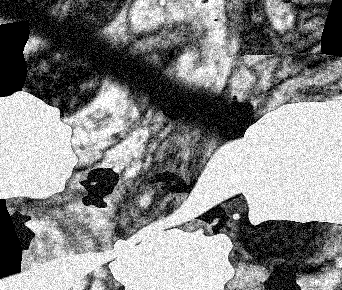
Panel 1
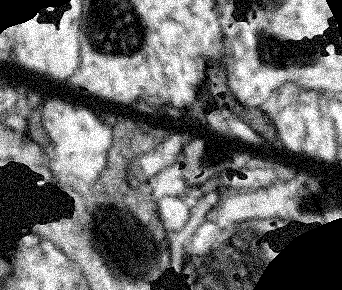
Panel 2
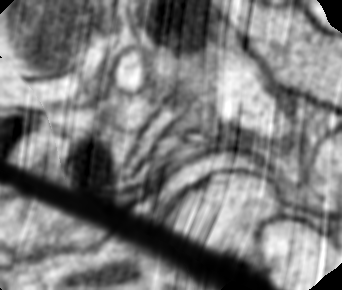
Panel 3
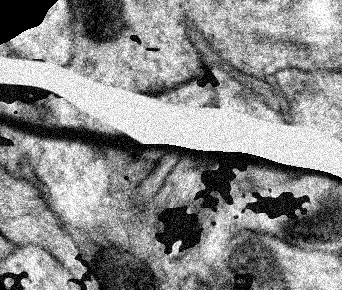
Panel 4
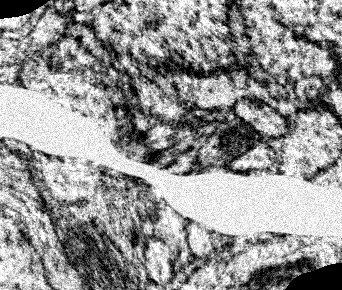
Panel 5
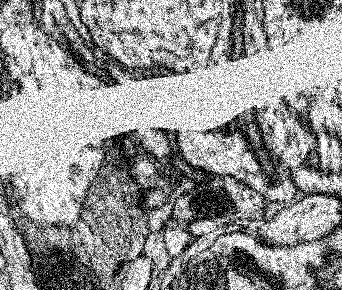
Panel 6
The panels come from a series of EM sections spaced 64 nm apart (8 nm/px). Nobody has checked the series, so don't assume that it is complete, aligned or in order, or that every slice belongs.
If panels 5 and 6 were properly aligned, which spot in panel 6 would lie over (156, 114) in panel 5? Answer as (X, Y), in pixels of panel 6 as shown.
(144, 149)

